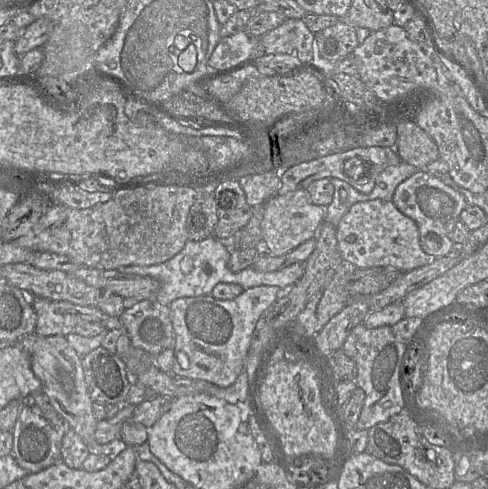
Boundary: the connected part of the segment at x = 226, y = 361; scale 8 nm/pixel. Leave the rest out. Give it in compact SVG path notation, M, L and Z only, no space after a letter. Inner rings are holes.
M262 285L246 289L232 300L219 300L212 295L204 295L172 301L169 309L175 334L175 356L170 373L175 377L202 380L222 388L231 386L245 370L252 335L259 318L282 293L279 287ZM180 351L189 357L188 369L180 367Z

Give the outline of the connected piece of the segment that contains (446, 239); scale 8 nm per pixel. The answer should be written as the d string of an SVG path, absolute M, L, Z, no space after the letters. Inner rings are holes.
M419 169L396 187L392 202L400 212L416 223L421 248L427 255L437 258L452 252L454 244L449 233L454 230L456 220L468 205L461 193L447 186L425 169Z

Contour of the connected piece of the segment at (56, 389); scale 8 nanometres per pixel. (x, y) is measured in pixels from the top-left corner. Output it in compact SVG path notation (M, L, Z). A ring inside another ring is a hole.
M31 334L19 343L29 355L31 368L42 383L42 392L49 403L68 421L71 430L76 432L90 447L99 445L95 440L98 420L93 413L93 401L85 384L85 377L80 357L67 341L60 335L43 337Z

